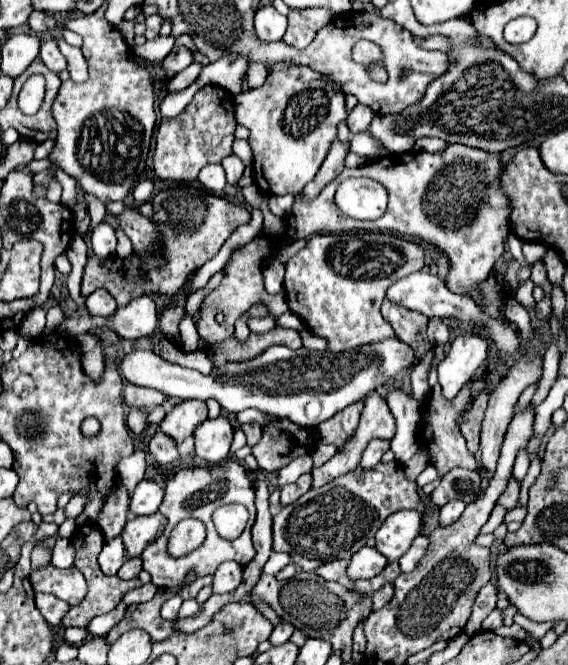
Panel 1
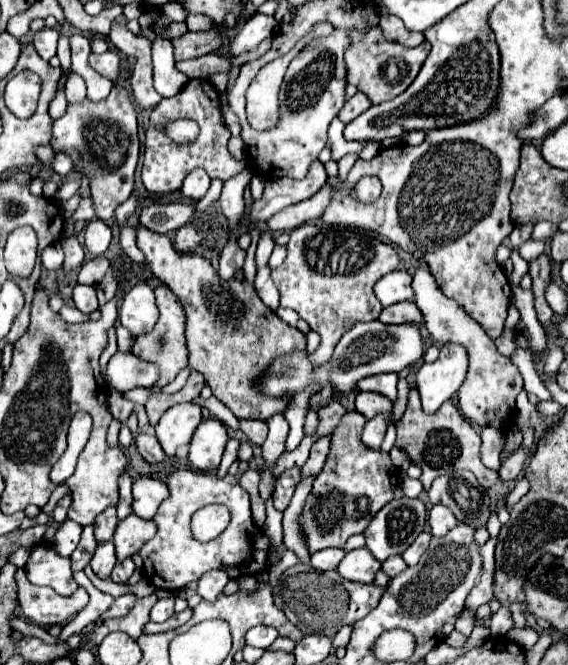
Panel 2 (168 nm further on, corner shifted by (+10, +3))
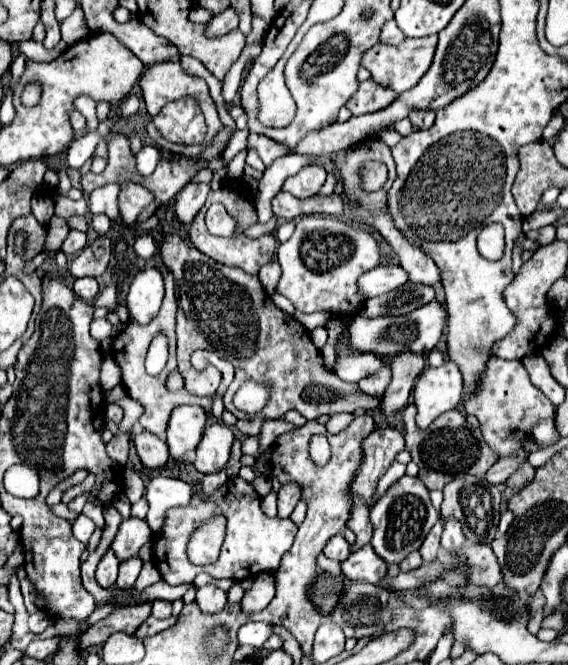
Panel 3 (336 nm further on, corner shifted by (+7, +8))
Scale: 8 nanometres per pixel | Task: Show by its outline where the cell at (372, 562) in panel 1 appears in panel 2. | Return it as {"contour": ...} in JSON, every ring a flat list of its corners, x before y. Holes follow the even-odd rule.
{"contour":[[366,547,346,553,346,557,338,565,338,573,344,579,358,583,372,583,378,569,380,569,380,561,376,561,376,557,372,557,372,553,368,553]]}

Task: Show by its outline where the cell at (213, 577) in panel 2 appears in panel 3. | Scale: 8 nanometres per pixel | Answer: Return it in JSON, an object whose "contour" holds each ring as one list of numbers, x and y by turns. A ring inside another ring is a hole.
{"contour":[[207,584,197,590,197,604,199,604,199,608,203,608,203,612,213,614,213,612,223,610,223,606,227,604,227,596,215,584]]}

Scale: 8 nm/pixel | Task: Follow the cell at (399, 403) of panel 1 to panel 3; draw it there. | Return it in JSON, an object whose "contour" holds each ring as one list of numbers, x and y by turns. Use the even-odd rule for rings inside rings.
{"contour":[[341,346,339,348,339,358,337,358,337,368,335,368,335,374,341,378,341,380,347,380,347,382,353,382,357,384,359,380,363,380,365,376,371,376,371,374,377,374,381,368,385,366,385,362,375,356,375,354,363,354,363,352,357,352,357,350,351,350,349,346]]}

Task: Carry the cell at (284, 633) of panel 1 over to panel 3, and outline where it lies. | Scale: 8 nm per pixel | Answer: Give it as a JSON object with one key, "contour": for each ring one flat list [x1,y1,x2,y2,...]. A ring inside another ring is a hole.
{"contour":[[247,622,239,628,239,644,249,644,253,648,261,648,269,636,273,634,273,626,267,622]]}

